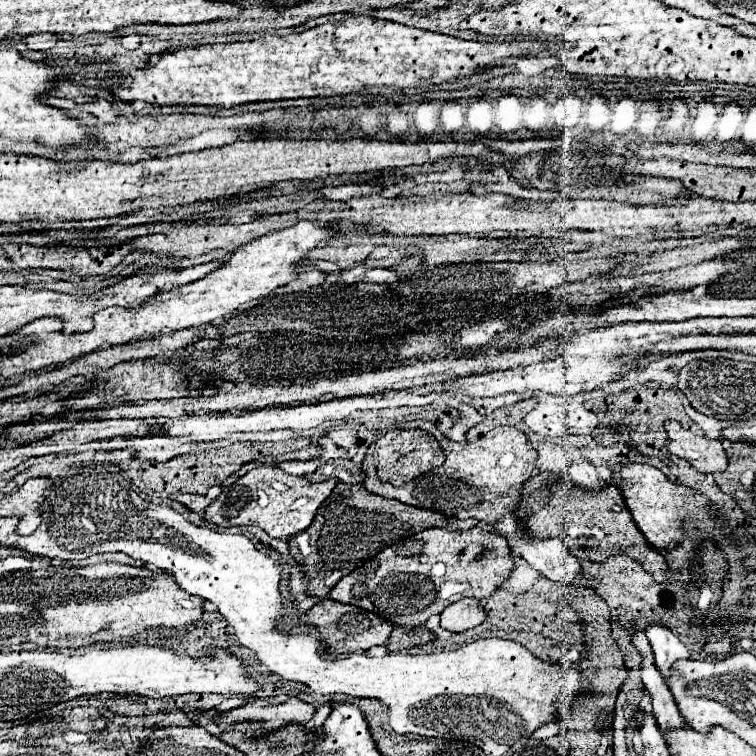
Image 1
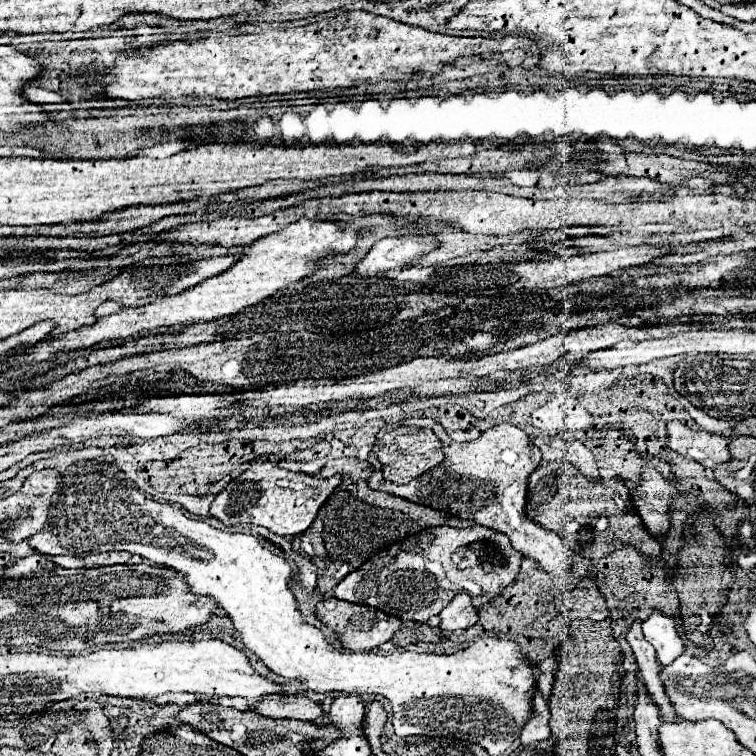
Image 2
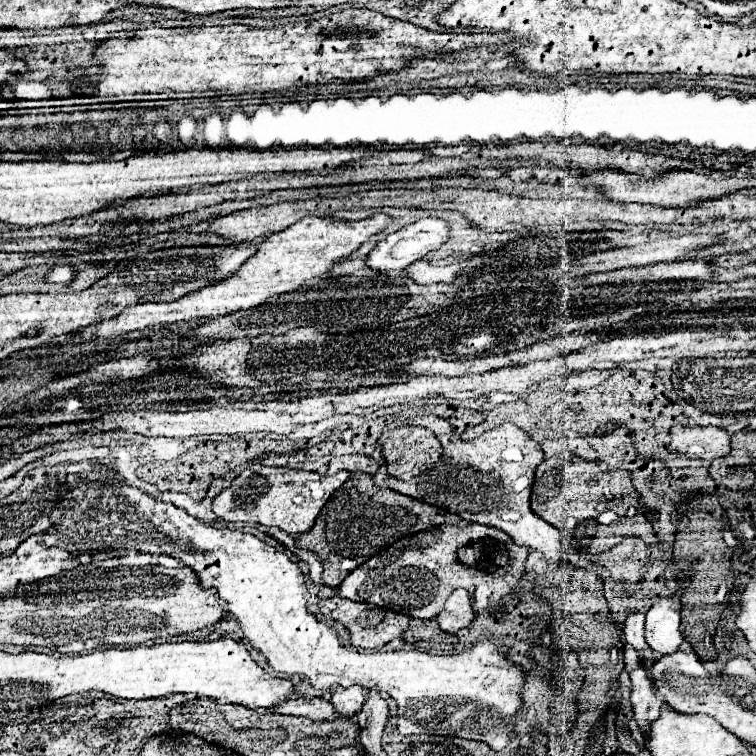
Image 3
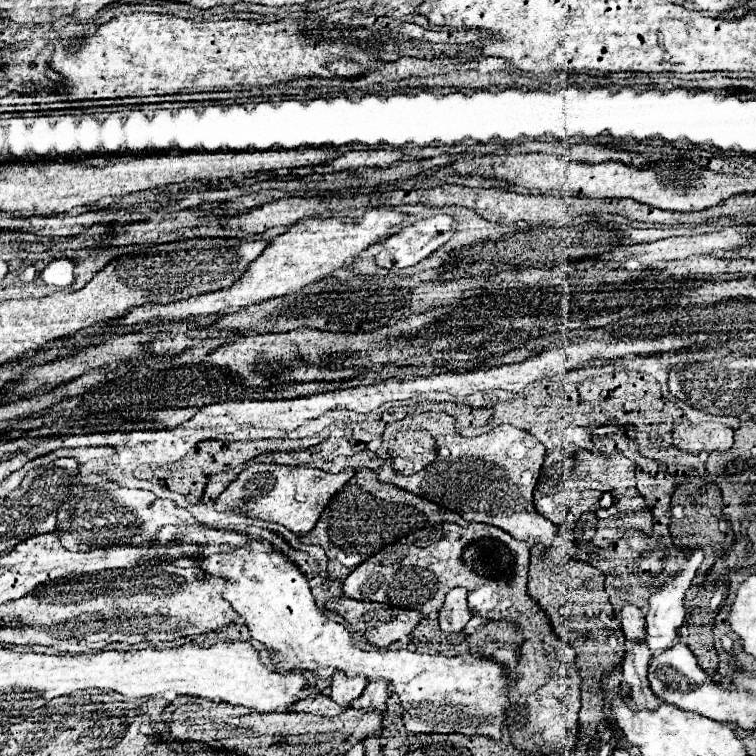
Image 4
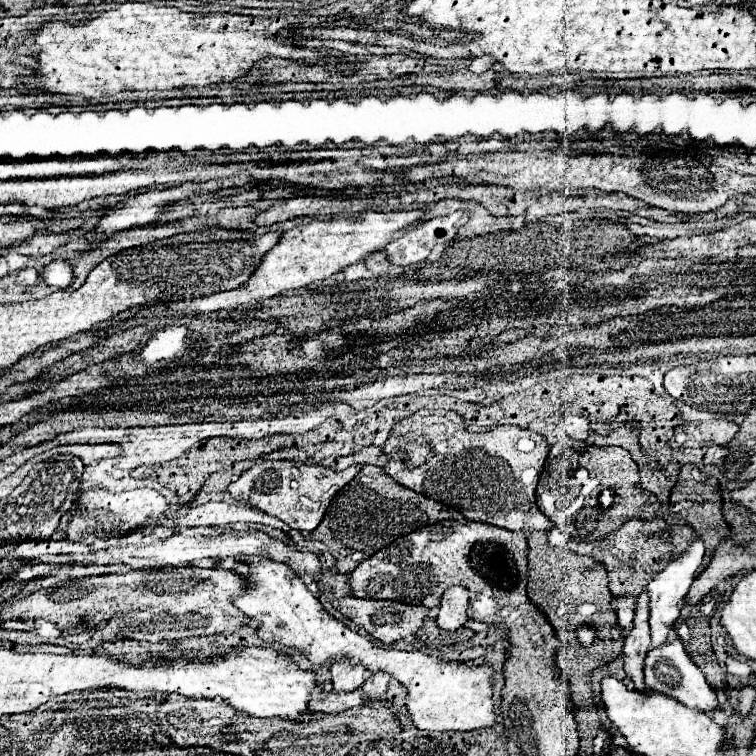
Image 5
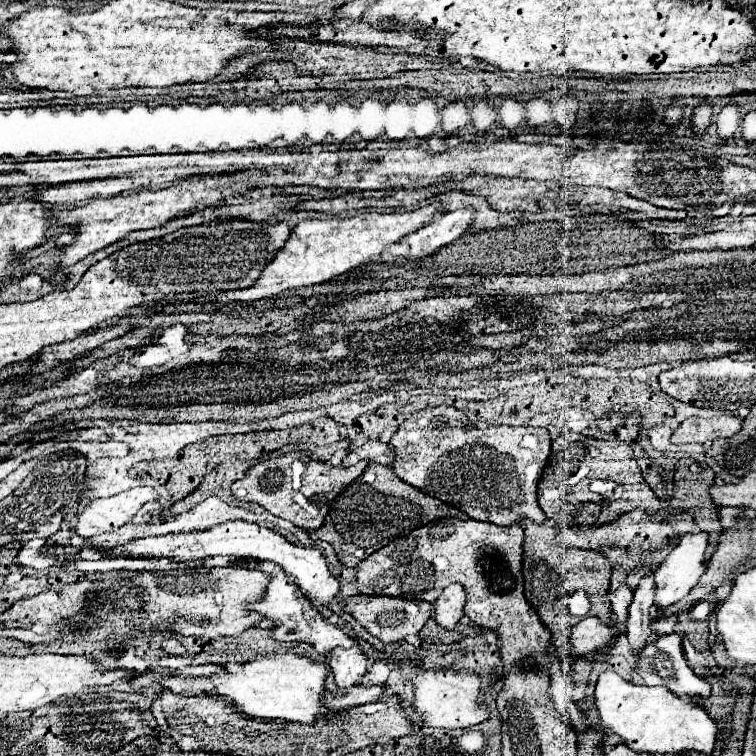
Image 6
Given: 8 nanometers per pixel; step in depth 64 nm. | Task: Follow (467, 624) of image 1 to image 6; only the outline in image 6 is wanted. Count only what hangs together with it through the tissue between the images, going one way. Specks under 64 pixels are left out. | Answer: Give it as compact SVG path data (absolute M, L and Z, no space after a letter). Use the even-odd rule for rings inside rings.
M450 584L436 600L436 622L446 630L454 630L454 626L464 616L462 612L464 604L466 604L464 588L460 584Z

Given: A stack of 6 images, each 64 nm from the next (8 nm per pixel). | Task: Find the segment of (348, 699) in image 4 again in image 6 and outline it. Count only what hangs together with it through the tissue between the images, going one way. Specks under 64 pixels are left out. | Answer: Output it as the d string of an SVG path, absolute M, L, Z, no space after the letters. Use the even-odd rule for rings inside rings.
M336 648L330 658L330 670L334 674L334 682L338 688L348 688L354 684L360 684L360 678L368 672L370 662L366 656L354 648L354 650L344 650Z

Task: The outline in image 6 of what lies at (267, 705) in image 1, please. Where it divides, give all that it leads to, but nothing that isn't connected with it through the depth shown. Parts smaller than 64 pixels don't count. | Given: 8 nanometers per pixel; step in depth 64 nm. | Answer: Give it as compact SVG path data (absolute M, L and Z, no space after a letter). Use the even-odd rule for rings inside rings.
M352 686L352 688L342 688L342 690L334 690L322 696L322 704L330 710L330 712L340 712L346 708L354 708L358 704L368 704L374 702L382 696L384 686Z

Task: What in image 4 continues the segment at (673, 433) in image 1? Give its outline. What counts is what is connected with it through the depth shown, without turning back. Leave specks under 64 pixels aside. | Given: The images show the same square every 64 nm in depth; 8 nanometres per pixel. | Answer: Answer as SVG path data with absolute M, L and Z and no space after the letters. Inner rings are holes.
M704 422L701 424L682 424L674 426L674 446L682 452L700 454L700 452L724 452L732 446L734 430L720 422Z

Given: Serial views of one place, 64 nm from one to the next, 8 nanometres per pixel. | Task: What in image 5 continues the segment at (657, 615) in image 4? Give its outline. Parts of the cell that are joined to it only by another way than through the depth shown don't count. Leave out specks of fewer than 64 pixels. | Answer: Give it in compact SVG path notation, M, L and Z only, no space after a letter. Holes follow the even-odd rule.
M694 540L688 550L684 552L684 556L672 560L666 570L662 570L654 582L648 584L648 596L650 596L650 636L652 636L652 644L650 648L658 648L662 644L668 642L668 636L670 636L670 630L674 628L674 624L678 622L680 618L680 608L682 608L682 602L684 602L684 596L688 594L700 566L702 566L702 558L704 558L704 544L702 540Z

